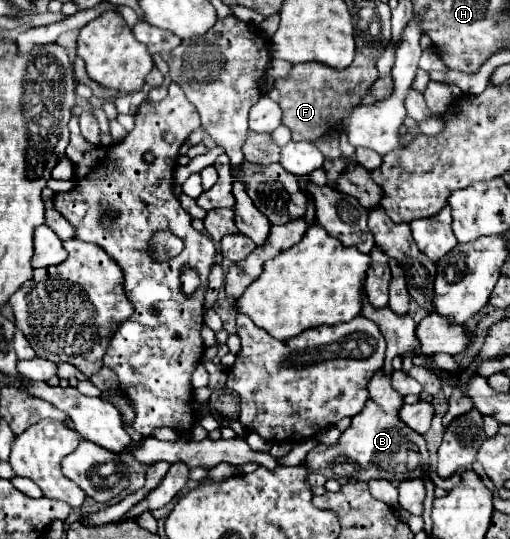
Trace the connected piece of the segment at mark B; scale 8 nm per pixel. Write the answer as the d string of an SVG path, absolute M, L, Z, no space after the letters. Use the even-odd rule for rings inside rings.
M378 370L374 374L374 378L370 380L368 392L370 392L370 398L368 398L366 406L362 408L362 412L358 416L352 418L352 424L342 432L338 444L336 446L318 444L316 448L312 448L306 454L304 468L308 472L322 474L326 480L334 478L340 484L346 484L350 480L362 480L362 482L388 480L394 486L398 486L398 484L402 484L402 480L414 480L414 478L422 478L422 476L428 476L432 480L436 474L430 468L430 454L428 454L426 442L418 432L410 430L406 424L402 424L398 420L398 410L404 402L402 402L402 396L390 386L390 378L384 376L382 370ZM338 458L354 460L354 462L344 464L346 476L338 476L334 472L334 466L344 462Z

